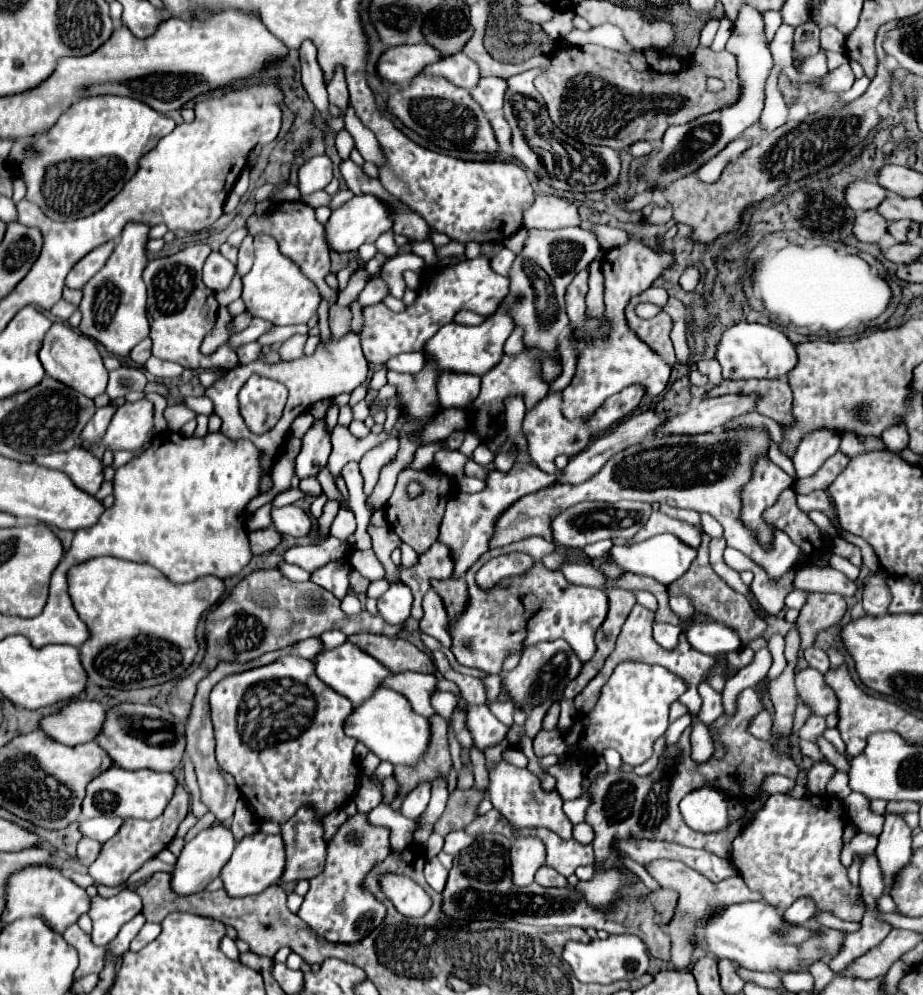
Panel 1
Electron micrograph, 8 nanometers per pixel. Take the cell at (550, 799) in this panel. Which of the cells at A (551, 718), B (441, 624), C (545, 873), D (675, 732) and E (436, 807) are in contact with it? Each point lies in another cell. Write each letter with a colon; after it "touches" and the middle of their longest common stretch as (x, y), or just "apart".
A: apart
B: apart
C: apart
D: apart
E: apart

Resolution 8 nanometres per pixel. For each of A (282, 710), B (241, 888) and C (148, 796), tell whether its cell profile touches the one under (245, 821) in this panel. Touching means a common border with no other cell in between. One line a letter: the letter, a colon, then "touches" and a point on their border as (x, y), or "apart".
A: touches (251, 809)
B: touches (247, 834)
C: apart

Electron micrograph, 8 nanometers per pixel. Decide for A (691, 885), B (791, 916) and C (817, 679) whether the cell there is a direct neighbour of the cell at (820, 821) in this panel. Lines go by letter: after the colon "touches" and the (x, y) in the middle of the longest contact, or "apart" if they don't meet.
A: touches (749, 888)
B: touches (801, 898)
C: apart

